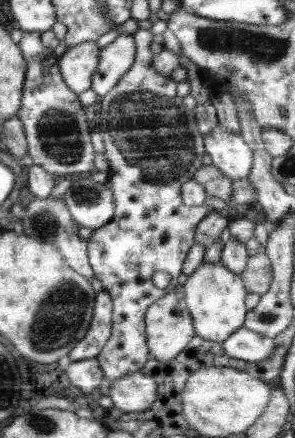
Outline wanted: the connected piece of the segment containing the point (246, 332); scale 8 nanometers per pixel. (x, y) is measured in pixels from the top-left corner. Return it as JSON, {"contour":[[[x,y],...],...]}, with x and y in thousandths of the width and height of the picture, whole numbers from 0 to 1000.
{"contour":[[[827,744],[776,765],[753,785],[766,811],[841,826],[892,826],[919,815],[936,790],[919,767],[881,765],[881,758]]]}

